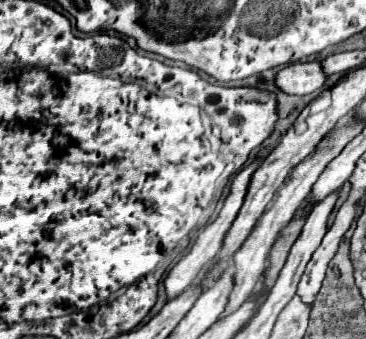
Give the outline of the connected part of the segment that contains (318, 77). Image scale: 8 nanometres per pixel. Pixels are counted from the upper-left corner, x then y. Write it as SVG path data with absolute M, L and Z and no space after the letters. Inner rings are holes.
M293 62L281 68L275 76L275 84L285 94L305 96L319 90L325 82L325 74L321 72L319 62Z

